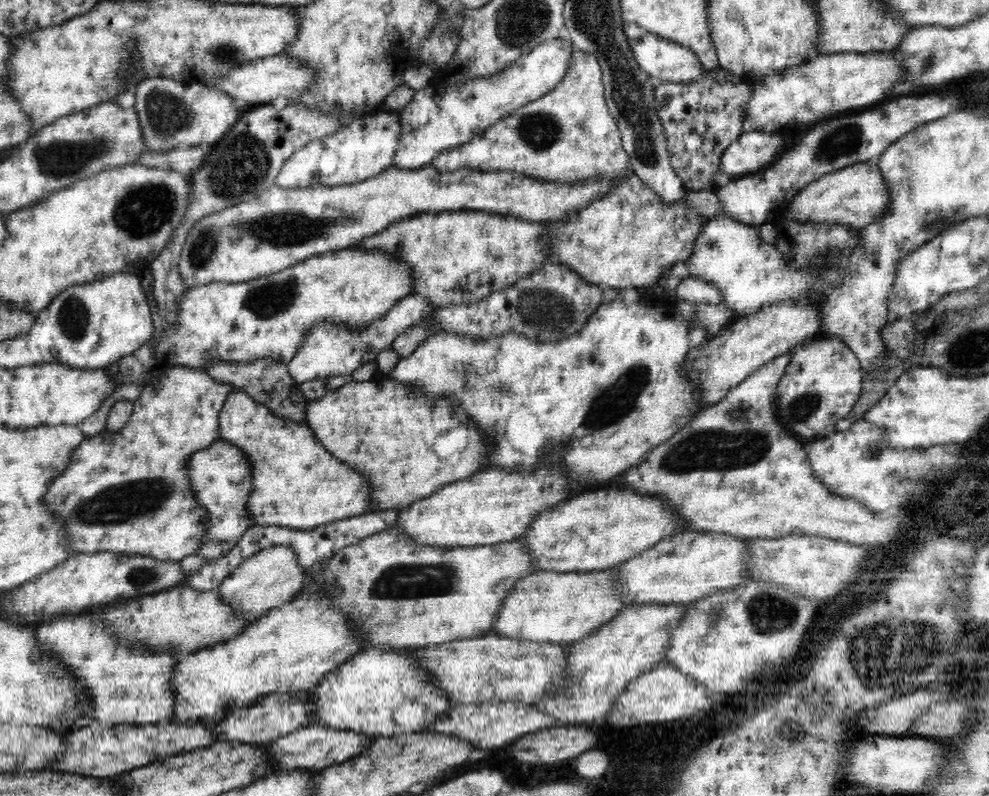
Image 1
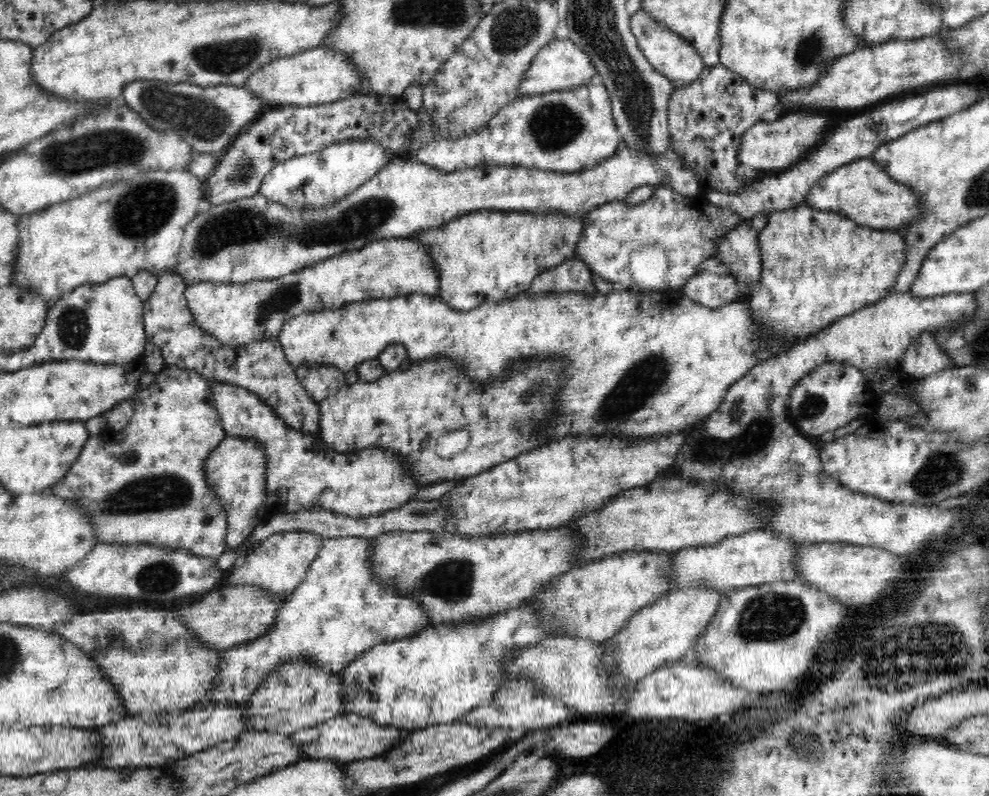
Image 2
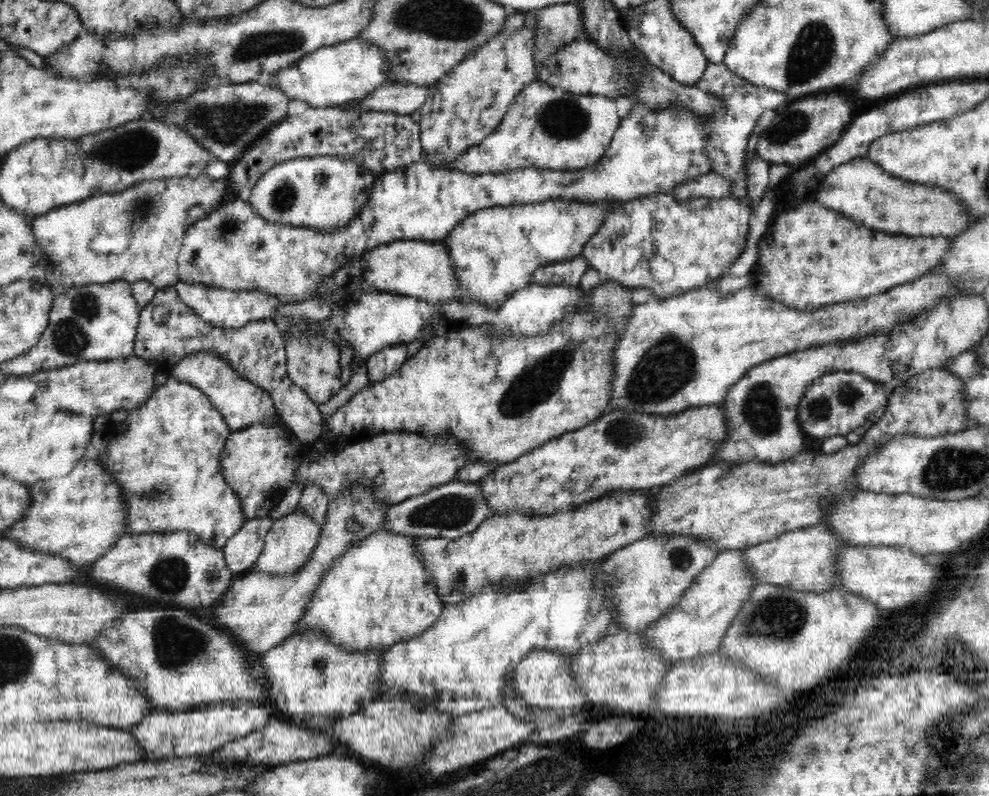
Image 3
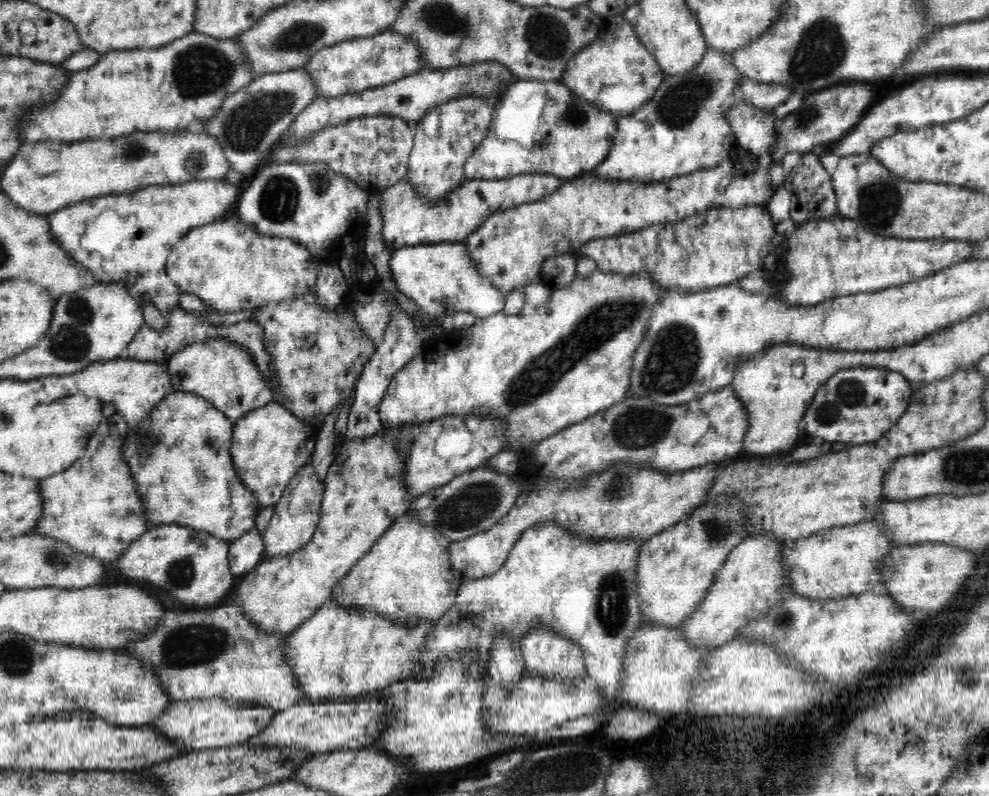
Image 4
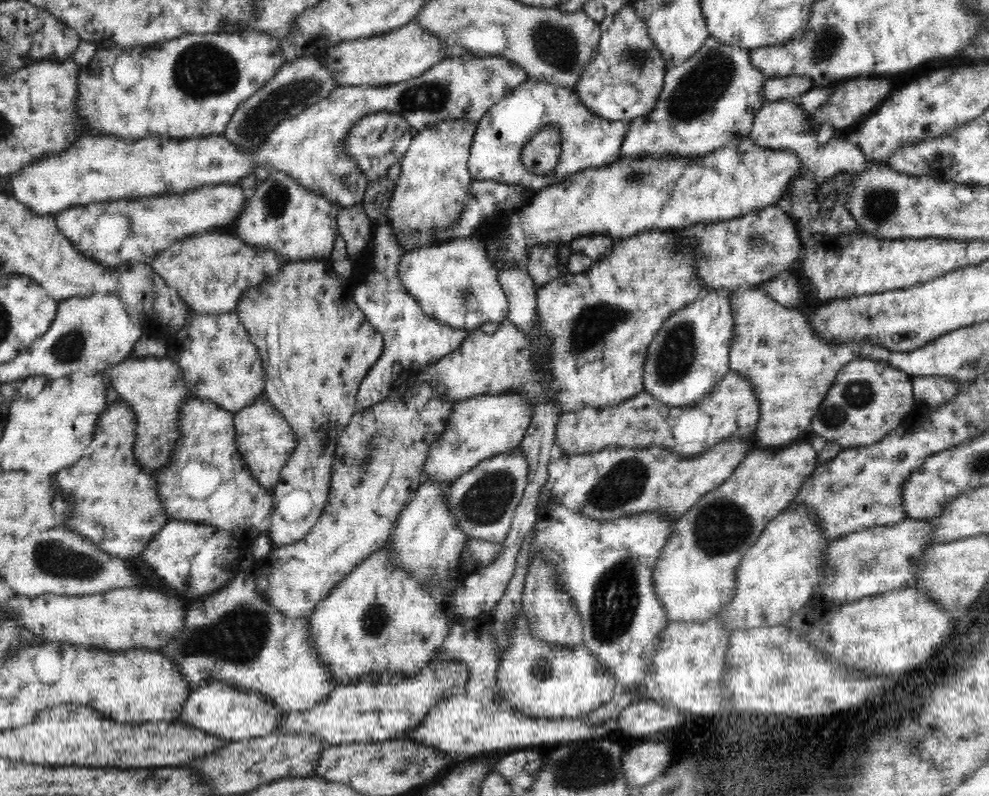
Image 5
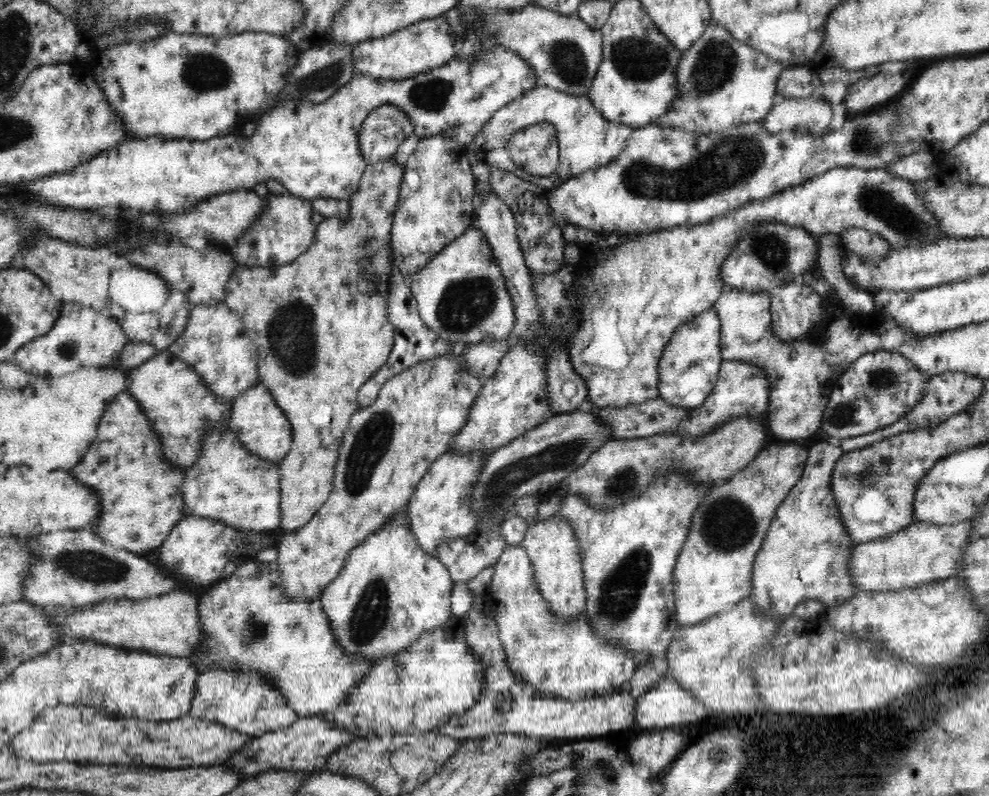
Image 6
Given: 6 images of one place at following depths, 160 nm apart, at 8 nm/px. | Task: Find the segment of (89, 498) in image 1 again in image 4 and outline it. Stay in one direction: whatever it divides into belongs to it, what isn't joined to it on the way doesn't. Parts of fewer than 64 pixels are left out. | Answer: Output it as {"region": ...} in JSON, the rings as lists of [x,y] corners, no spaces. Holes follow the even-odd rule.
{"region":[[[174,391],[150,413],[150,424],[147,430],[151,436],[156,438],[156,444],[150,453],[140,455],[138,445],[134,443],[132,433],[123,446],[123,457],[130,467],[137,491],[140,493],[142,501],[148,500],[148,488],[150,486],[164,486],[164,496],[160,498],[160,506],[154,500],[148,504],[147,514],[151,526],[176,524],[189,527],[198,531],[205,531],[212,537],[220,538],[224,541],[236,541],[244,534],[256,527],[256,519],[262,510],[256,495],[243,483],[231,455],[231,444],[233,437],[233,423],[220,410],[214,408],[205,398],[194,393],[184,391]],[[204,474],[206,482],[200,486],[198,476]]]}

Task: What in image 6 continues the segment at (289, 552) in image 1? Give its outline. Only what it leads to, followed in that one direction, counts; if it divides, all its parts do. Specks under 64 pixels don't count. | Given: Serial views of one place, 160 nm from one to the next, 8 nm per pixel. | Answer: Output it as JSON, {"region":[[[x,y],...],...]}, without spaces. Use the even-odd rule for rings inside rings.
{"region":[[[396,156],[367,164],[358,190],[348,198],[348,211],[345,216],[324,217],[314,230],[314,240],[300,256],[289,265],[281,267],[262,268],[239,266],[230,274],[225,286],[224,302],[239,315],[245,326],[246,334],[258,349],[258,380],[270,391],[278,406],[286,413],[293,430],[293,444],[286,458],[280,463],[281,470],[281,500],[282,526],[285,533],[293,533],[306,524],[316,515],[316,512],[328,501],[332,492],[335,466],[339,457],[339,448],[343,441],[343,434],[349,427],[352,415],[360,408],[357,403],[357,393],[364,383],[381,367],[386,364],[395,341],[394,325],[389,319],[389,302],[391,293],[391,274],[393,271],[391,230],[394,213],[397,209],[401,184],[404,178],[404,165],[396,162]]]}

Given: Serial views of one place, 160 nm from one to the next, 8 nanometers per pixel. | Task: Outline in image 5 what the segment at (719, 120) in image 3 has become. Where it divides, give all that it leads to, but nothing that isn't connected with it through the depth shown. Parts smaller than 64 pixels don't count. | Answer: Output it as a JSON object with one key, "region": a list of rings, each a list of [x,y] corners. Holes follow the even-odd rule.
{"region":[[[809,76],[774,77],[767,81],[764,87],[764,98],[767,101],[780,101],[781,99],[798,101],[814,86]]]}

